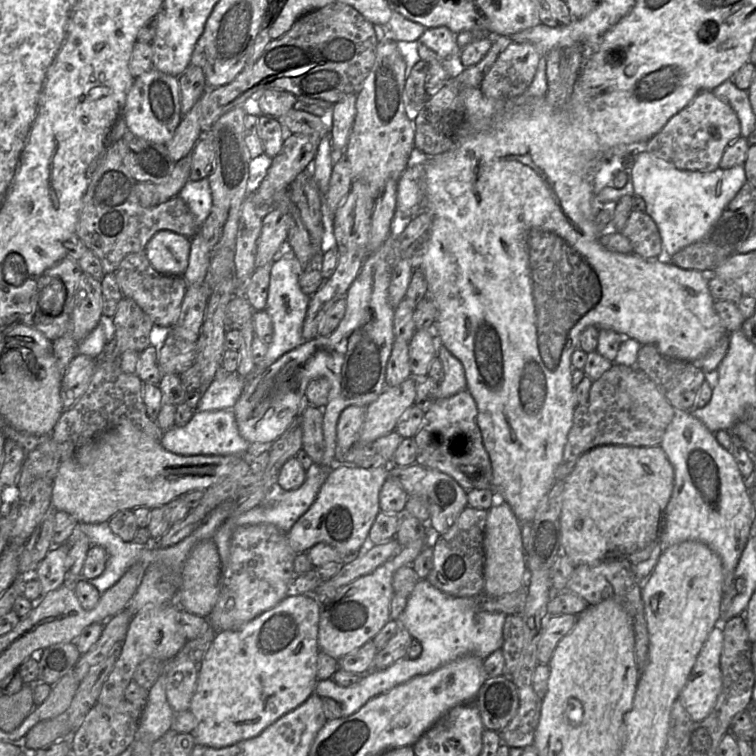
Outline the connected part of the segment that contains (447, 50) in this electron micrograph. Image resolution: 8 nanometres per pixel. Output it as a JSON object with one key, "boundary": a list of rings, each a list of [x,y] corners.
{"boundary":[[[445,26],[427,28],[417,40],[417,48],[420,59],[426,62],[444,61],[461,51],[457,34]]]}

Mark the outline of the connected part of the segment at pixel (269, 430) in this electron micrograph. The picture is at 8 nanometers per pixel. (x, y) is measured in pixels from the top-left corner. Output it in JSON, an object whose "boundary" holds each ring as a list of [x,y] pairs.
{"boundary":[[[390,237],[377,251],[369,253],[363,265],[350,285],[346,297],[346,311],[338,327],[329,335],[316,336],[310,341],[283,354],[277,361],[260,371],[255,372],[248,380],[242,395],[236,402],[233,412],[241,436],[251,445],[274,442],[297,417],[305,402],[305,392],[309,382],[320,376],[326,377],[331,389],[323,412],[324,456],[318,466],[335,465],[336,429],[341,412],[351,405],[367,407],[383,392],[386,383],[386,367],[395,340],[393,321],[394,309],[389,303],[389,286],[395,267],[395,254]]]}

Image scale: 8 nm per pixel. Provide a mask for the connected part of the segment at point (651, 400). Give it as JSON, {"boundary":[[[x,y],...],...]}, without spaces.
{"boundary":[[[613,363],[600,378],[592,381],[588,401],[576,405],[561,464],[555,480],[566,480],[581,455],[602,445],[635,447],[660,446],[675,408],[659,392],[655,383],[636,367]]]}

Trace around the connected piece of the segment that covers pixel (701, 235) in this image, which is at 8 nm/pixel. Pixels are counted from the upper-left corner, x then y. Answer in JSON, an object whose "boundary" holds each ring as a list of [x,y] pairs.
{"boundary":[[[647,151],[635,156],[630,169],[630,178],[634,194],[644,199],[645,212],[652,217],[659,229],[662,240],[662,256],[668,259],[686,246],[704,239],[729,202],[747,182],[744,165],[737,165],[729,169],[718,168],[709,172],[681,170]]]}

